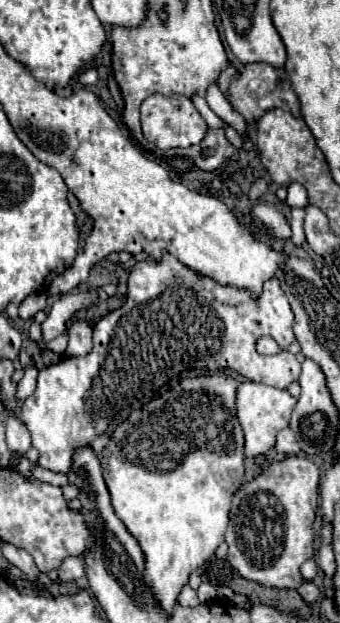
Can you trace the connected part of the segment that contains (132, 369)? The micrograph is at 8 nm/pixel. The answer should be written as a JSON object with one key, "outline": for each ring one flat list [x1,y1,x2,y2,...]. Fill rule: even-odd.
{"outline":[[163,255,163,261,157,263,153,259,147,259,147,261,141,261,133,267,131,275,129,275,129,285,127,285,129,293,127,293,127,301,121,309,117,311,111,311,107,317,103,317,95,327,93,327,93,351,87,353,85,357,65,357,61,359,59,363,55,365,49,365,49,367,41,367,39,369,39,375,37,375,37,389,31,397,27,397,23,401,23,407,21,407,21,421,25,423,25,427,29,429,31,433,31,445,39,451,39,459,37,459,37,465,43,467,43,469,49,469,49,471,55,471,55,473,67,473,69,467,71,467,71,459,73,459,73,451,81,445,91,445,101,433,107,431,111,419,125,407,129,407,133,401,141,401,145,397,149,397,151,393,155,393,157,389,161,389,165,383,169,383,173,377,179,377,181,373,189,371,189,369,199,369,199,371,217,371,217,369,233,369,237,373,241,373,243,377,251,379,251,381,257,381,257,383,263,383,263,385,271,385,271,387,279,387,279,389,285,389,287,385,291,385,293,381,299,379,299,373,301,373,301,363,295,359,295,355,287,353,285,349,289,347,289,343,295,339,293,335,293,311,289,307,289,301,279,285,277,279,271,279,265,283,263,287,263,293,259,299,251,299,249,291,247,289,233,289,233,287,223,287,221,283,213,281,213,279,207,279,207,277,201,277,197,275,195,271,187,269,185,265,181,265,175,257,171,255],[259,337,273,337,279,347,283,349,283,353,279,355,261,355,257,353,257,339]]}

